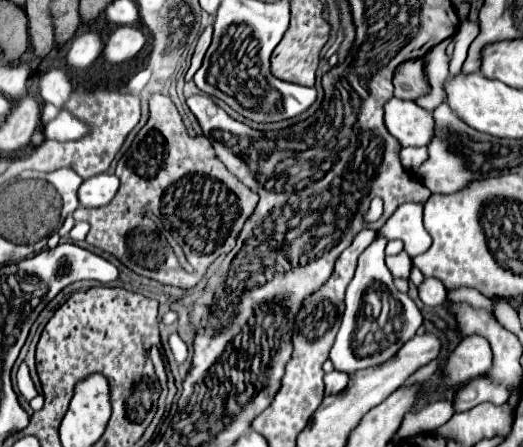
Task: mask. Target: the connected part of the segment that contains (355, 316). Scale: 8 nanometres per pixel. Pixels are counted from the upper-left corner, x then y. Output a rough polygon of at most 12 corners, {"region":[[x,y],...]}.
{"region":[[361,253],[329,351],[351,375],[389,361],[423,323],[385,265]]}

